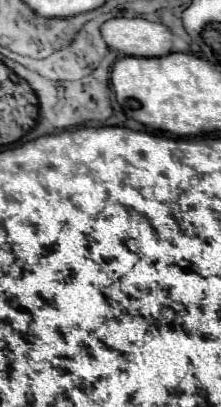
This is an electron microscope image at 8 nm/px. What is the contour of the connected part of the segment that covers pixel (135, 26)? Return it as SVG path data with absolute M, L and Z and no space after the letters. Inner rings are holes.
M111 18L103 22L101 36L111 50L125 56L159 58L171 52L169 28L143 18Z

